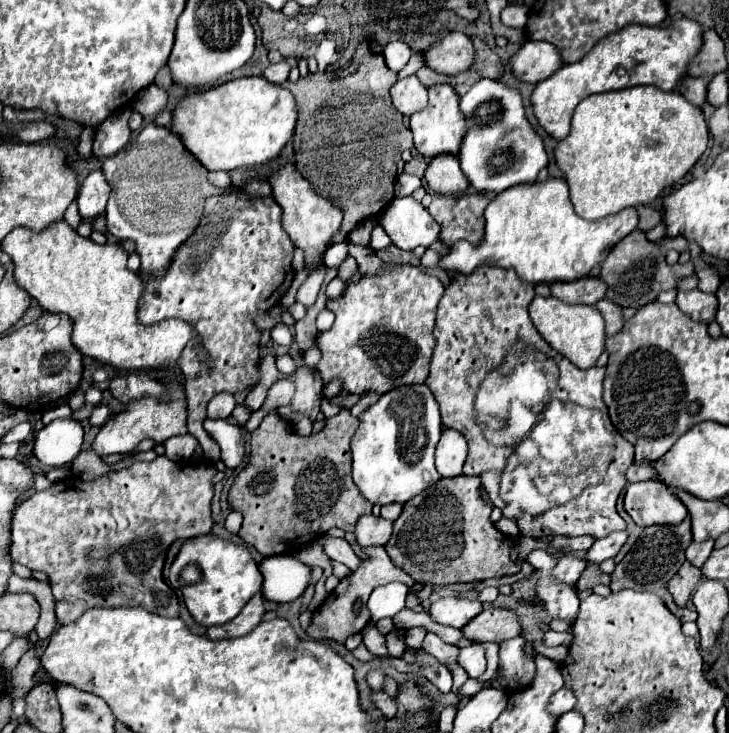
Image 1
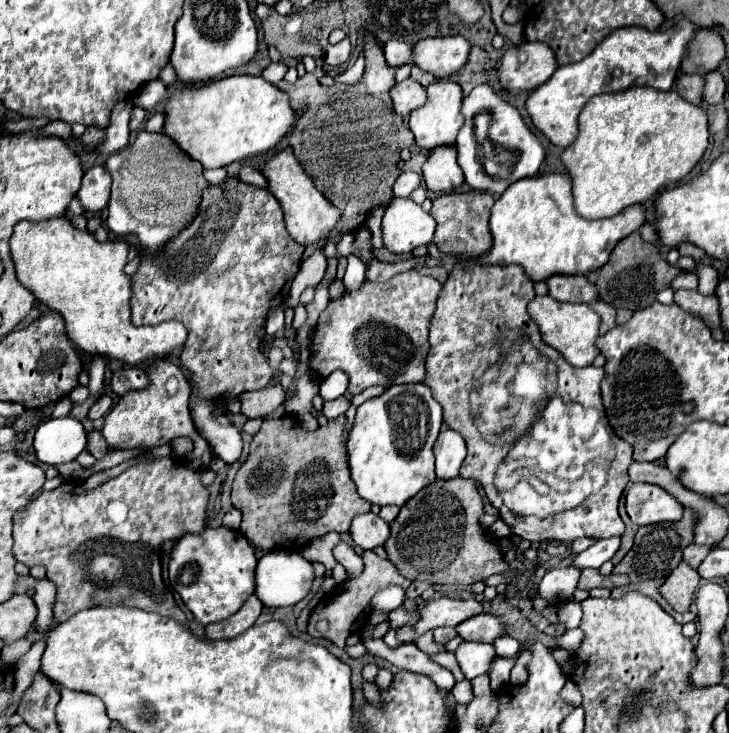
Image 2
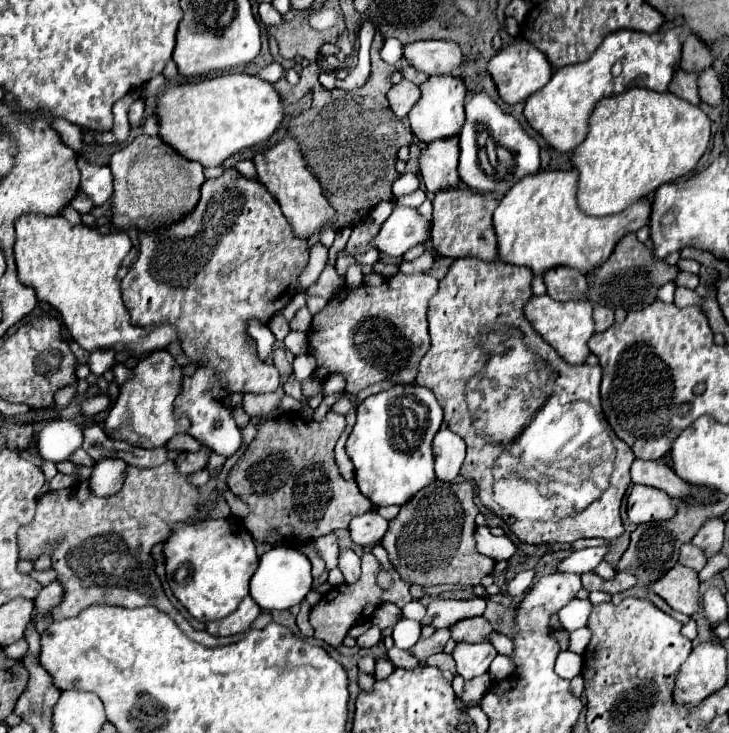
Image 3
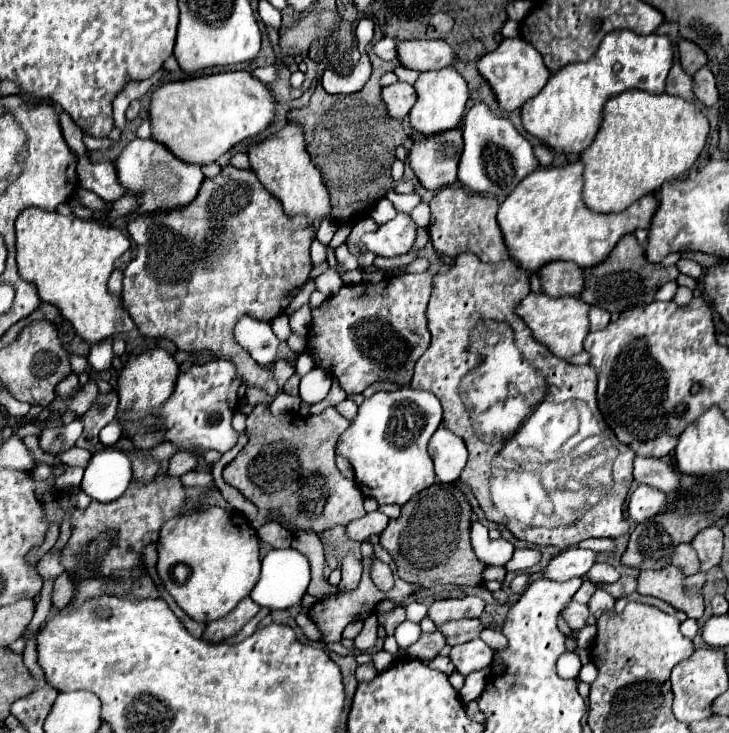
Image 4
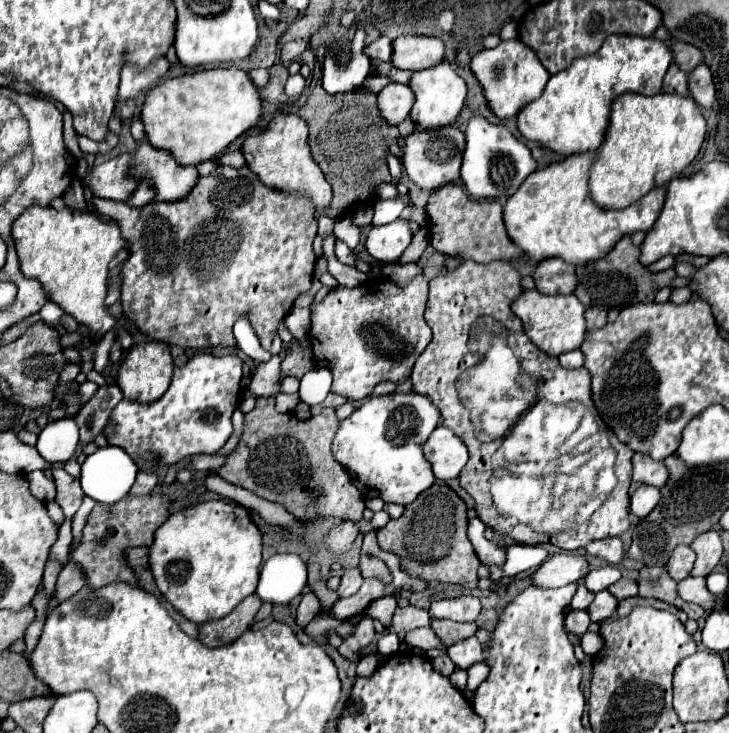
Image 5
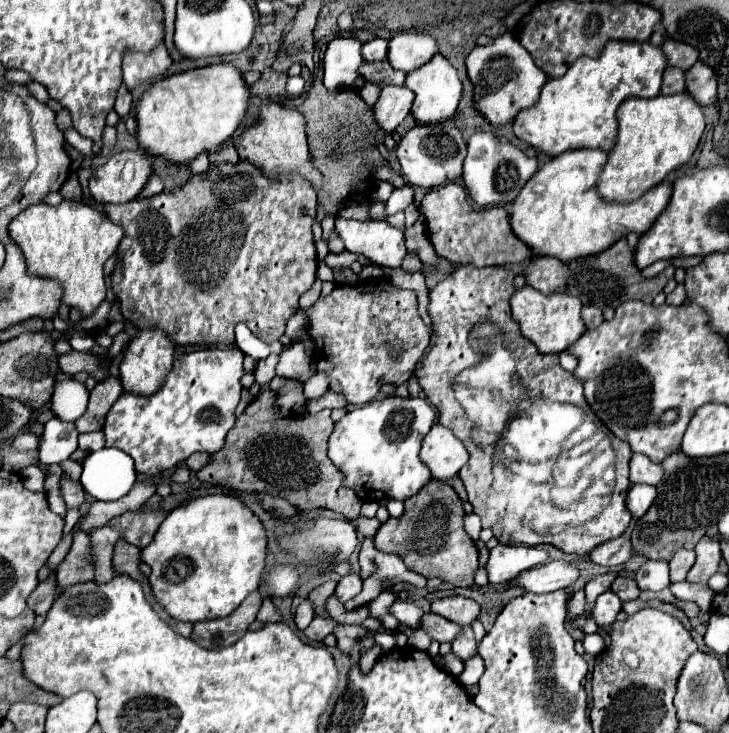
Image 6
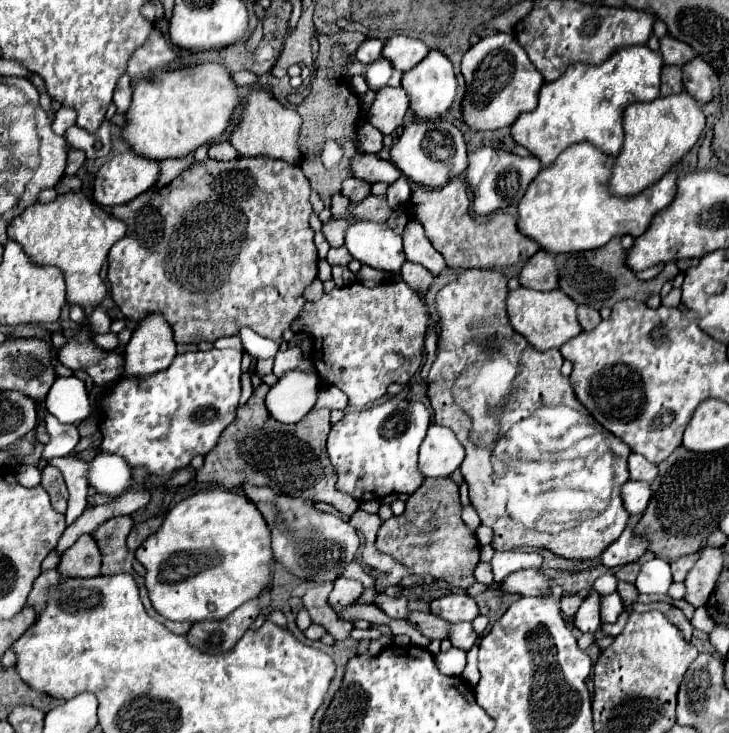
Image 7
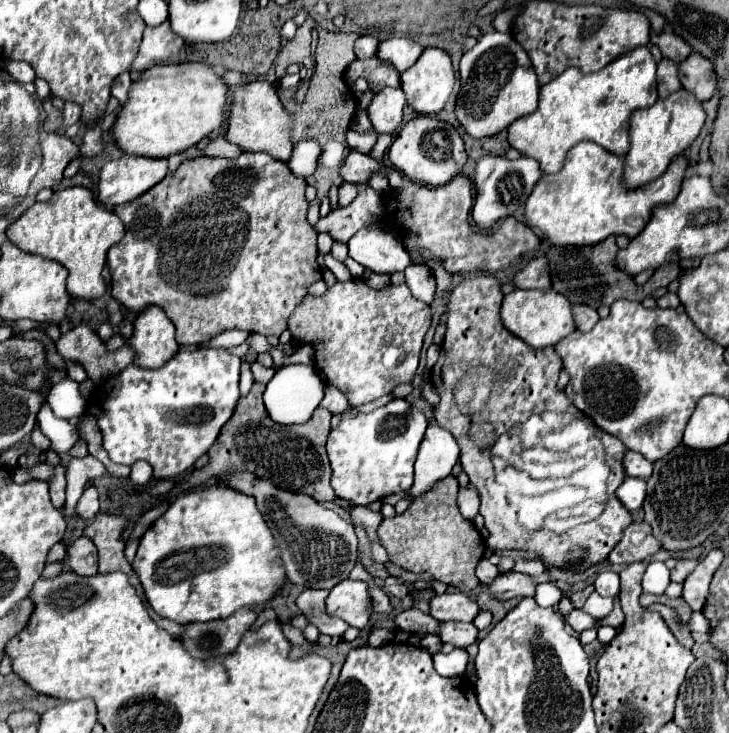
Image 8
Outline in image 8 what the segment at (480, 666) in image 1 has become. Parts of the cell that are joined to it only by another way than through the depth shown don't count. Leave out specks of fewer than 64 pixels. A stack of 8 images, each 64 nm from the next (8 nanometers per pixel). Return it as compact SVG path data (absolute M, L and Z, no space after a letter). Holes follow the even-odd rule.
M444 622L438 636L442 642L450 642L452 646L466 648L476 642L478 630L474 624L468 624L468 622Z

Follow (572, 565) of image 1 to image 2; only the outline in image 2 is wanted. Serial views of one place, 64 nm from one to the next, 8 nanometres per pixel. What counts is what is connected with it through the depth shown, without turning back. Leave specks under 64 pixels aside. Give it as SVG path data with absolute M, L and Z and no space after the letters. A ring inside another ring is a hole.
M572 564L546 572L546 576L542 578L542 582L538 586L538 596L548 598L548 600L554 600L554 598L560 598L560 596L572 598L572 592L576 590L580 572L582 570L578 570Z

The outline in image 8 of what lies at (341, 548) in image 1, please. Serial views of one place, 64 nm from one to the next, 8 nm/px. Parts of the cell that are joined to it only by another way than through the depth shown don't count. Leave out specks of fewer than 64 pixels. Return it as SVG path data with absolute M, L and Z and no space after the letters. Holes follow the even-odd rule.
M342 580L338 582L328 598L326 598L326 610L332 616L338 616L346 620L354 628L366 628L368 626L368 610L370 606L370 594L364 582L358 580Z

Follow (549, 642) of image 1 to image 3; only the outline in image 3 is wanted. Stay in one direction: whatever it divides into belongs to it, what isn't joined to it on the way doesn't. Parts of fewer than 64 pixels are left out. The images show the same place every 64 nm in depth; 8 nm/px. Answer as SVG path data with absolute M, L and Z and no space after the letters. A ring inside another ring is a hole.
M574 630L570 636L568 636L568 648L576 654L582 654L586 644L590 640L590 630Z

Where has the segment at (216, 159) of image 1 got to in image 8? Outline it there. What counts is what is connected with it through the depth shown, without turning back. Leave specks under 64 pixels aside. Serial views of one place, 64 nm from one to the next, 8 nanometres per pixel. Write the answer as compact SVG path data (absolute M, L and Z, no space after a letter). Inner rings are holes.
M204 62L158 64L158 68L142 72L138 82L132 82L128 102L120 108L118 120L112 126L114 140L128 154L168 158L218 132L228 98L228 86Z

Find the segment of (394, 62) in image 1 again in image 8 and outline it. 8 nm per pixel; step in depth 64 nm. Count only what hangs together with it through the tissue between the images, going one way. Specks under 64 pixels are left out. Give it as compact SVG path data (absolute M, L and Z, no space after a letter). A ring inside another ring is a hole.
M360 36L360 38L356 40L356 46L354 46L356 56L358 56L360 60L366 60L366 58L376 56L378 44L380 44L380 42L378 42L374 36Z

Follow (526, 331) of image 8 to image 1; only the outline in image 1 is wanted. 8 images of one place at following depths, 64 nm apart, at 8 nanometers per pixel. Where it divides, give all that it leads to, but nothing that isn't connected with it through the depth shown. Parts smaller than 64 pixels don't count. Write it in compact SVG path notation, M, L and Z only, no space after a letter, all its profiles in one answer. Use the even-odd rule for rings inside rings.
M536 296L530 304L530 318L540 336L578 368L592 368L600 358L600 354L604 352L606 322L602 314L596 310L596 306L570 306L558 302L554 296L550 298Z

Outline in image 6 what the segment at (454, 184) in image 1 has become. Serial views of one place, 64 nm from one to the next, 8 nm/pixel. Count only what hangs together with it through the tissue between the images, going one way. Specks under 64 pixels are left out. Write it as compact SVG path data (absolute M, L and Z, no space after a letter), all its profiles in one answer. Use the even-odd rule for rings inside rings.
M450 122L432 124L432 126L416 124L400 140L400 144L396 148L396 156L402 166L404 178L412 186L420 186L420 188L430 190L430 188L436 188L436 186L442 186L446 182L454 182L460 178L462 162L466 156L466 142L462 138L462 132Z

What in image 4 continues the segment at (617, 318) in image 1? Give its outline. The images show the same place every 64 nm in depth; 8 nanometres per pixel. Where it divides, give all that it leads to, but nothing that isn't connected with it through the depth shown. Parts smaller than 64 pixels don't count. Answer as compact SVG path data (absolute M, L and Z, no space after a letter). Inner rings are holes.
M594 306L594 308L590 310L590 330L592 330L592 332L606 328L608 322L610 322L610 312L606 312L606 310L598 308L598 306Z

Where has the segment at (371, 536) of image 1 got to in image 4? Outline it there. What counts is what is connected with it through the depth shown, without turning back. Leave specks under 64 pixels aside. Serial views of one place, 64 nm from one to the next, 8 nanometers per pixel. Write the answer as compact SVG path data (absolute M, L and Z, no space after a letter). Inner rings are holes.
M368 512L362 518L352 520L346 530L348 530L348 538L356 540L356 542L366 542L370 536L380 536L384 532L388 524L388 518L382 512Z

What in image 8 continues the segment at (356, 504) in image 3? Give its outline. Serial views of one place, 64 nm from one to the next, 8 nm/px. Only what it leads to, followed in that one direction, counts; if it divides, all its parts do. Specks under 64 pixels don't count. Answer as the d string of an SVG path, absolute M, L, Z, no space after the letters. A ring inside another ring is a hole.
M254 382L250 394L238 400L234 416L226 422L226 428L222 428L218 440L208 452L208 458L210 458L208 464L202 470L194 470L192 474L188 474L188 478L192 476L190 486L216 482L222 476L230 476L234 472L250 472L258 478L270 480L274 486L282 490L308 494L318 502L330 500L340 508L344 508L346 512L350 512L352 504L348 500L338 498L330 486L332 468L326 456L326 438L330 432L332 414L326 408L316 408L312 418L304 424L278 426L276 422L272 422L272 418L264 408L264 402L262 402L264 390L266 390L264 384Z

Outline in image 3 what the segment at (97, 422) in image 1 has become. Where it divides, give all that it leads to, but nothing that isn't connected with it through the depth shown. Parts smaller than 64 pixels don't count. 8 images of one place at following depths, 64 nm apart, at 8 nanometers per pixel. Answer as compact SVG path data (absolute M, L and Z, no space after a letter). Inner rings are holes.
M106 394L102 396L94 396L94 398L86 398L84 406L82 406L82 414L86 418L96 418L98 414L106 412L110 408L110 398Z

